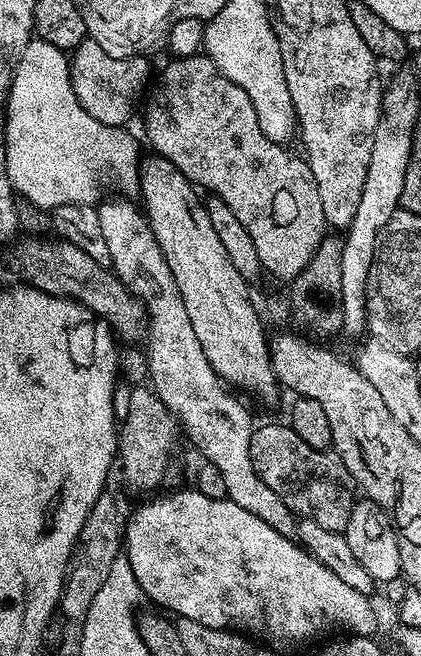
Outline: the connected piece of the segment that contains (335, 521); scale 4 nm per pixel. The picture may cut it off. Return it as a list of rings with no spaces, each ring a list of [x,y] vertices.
[[[284,422],[253,427],[248,449],[258,478],[262,478],[262,482],[266,482],[266,486],[286,502],[291,512],[305,520],[318,522],[318,526],[325,530],[343,532],[350,522],[358,492],[350,470],[346,470],[336,451],[314,450],[314,446],[306,446],[306,442],[302,442],[302,438],[298,438],[298,434],[294,434],[294,430]]]

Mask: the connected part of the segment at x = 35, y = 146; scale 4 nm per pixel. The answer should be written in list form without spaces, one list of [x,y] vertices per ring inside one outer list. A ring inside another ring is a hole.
[[[34,38],[26,46],[26,50],[18,62],[16,73],[12,79],[12,88],[8,92],[8,110],[6,113],[6,119],[8,119],[8,121],[4,124],[4,136],[2,136],[2,143],[6,146],[6,170],[8,171],[8,178],[12,183],[13,189],[15,189],[21,197],[24,195],[34,207],[46,208],[46,210],[53,210],[63,204],[83,204],[85,202],[99,201],[101,199],[100,183],[102,183],[107,176],[109,182],[117,184],[117,186],[121,188],[119,191],[124,194],[130,194],[128,192],[135,193],[140,183],[142,155],[140,156],[140,148],[136,145],[135,138],[127,132],[127,127],[103,125],[102,122],[96,121],[83,109],[83,106],[79,104],[79,100],[72,89],[72,77],[69,68],[70,60],[64,50],[60,49],[58,46],[51,45],[48,41]]]

